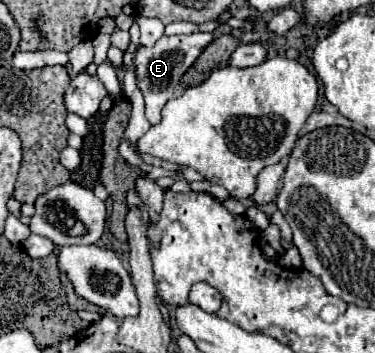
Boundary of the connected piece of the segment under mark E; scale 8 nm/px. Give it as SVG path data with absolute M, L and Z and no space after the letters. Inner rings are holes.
M199 32L187 36L161 36L151 48L137 46L137 50L133 52L133 68L137 74L137 86L145 98L145 116L151 124L161 122L161 108L175 96L175 88L179 86L181 76L193 66L193 62L209 42L213 42L213 34Z

